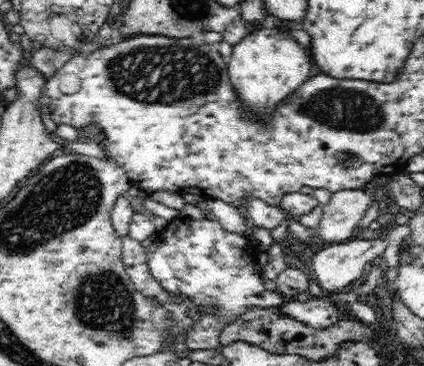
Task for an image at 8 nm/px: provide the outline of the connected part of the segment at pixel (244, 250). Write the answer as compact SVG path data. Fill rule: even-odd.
M178 216L146 249L150 274L163 290L191 300L201 310L200 321L186 332L185 343L190 350L210 350L221 346L219 336L223 326L250 307L280 307L283 304L278 294L265 290L262 270L252 265L252 260L260 252L265 252L260 243L224 230L217 221Z

